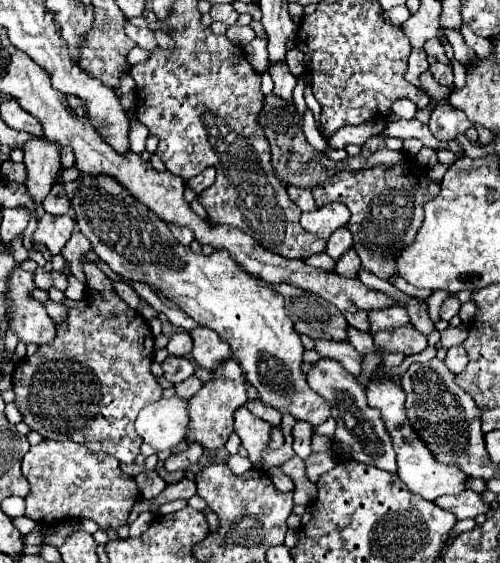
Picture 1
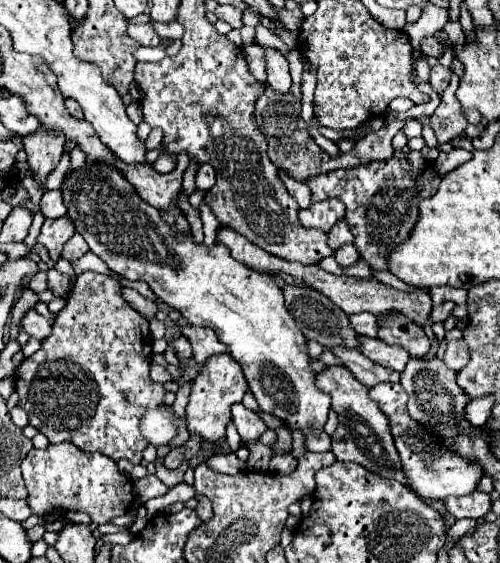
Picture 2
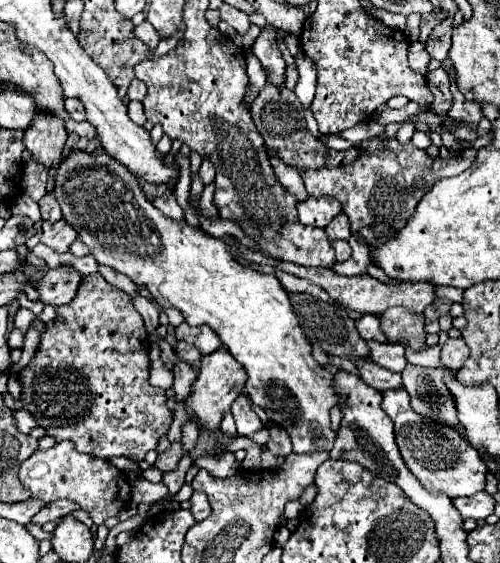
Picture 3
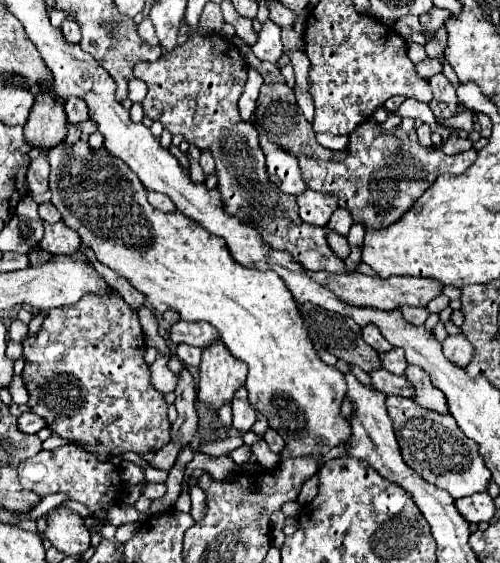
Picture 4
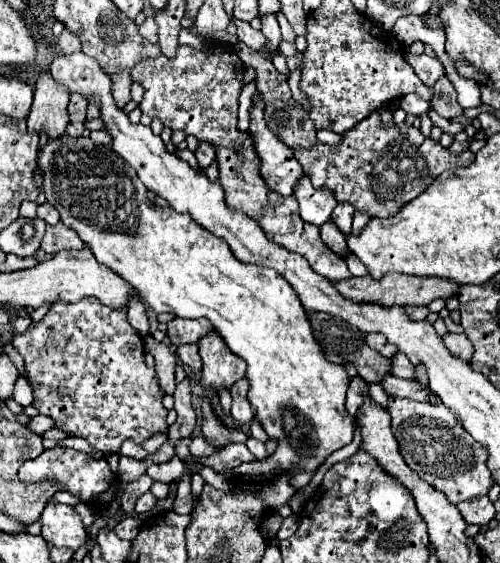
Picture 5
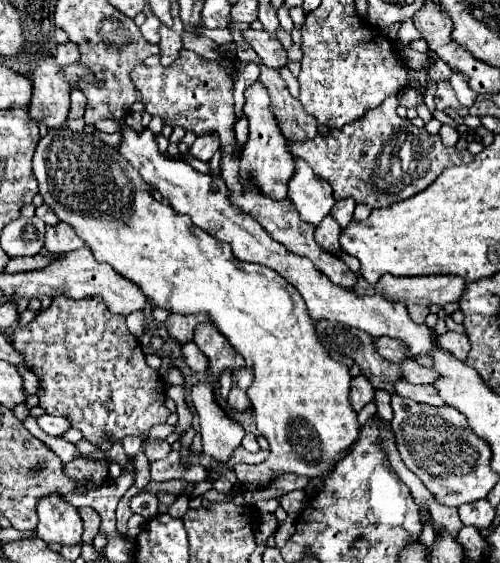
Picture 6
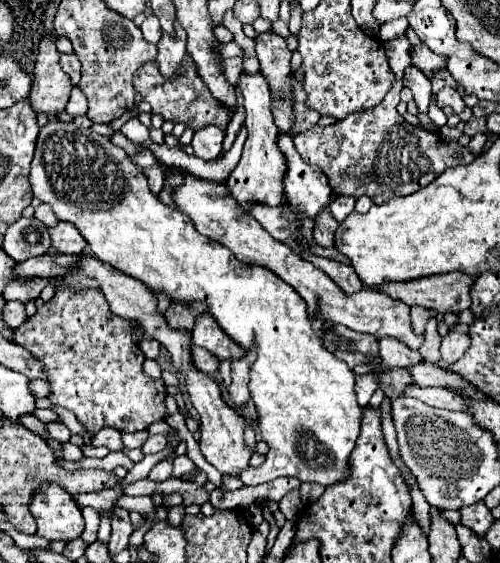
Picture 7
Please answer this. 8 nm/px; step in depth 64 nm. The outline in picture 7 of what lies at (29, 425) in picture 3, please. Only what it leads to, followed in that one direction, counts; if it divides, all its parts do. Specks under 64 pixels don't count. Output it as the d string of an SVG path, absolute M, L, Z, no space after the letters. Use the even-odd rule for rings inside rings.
M46 422L44 426L46 426L46 430L48 430L48 434L52 438L56 438L58 442L68 442L70 430L68 430L66 424L62 424L62 422Z

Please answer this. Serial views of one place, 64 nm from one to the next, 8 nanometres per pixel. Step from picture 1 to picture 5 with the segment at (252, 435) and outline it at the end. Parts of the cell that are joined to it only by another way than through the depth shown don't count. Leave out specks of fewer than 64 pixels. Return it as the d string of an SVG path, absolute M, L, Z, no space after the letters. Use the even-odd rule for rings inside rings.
M246 378L236 382L230 390L230 394L232 394L232 418L238 424L250 424L254 418L254 412L252 412L248 398L246 398L246 392L248 392L248 380Z

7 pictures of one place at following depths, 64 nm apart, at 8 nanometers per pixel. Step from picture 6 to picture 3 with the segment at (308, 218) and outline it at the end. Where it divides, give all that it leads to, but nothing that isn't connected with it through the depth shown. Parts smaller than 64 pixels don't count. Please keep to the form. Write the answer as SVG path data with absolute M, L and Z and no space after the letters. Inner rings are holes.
M308 198L298 202L298 216L304 226L326 228L332 218L342 212L340 202L336 198Z

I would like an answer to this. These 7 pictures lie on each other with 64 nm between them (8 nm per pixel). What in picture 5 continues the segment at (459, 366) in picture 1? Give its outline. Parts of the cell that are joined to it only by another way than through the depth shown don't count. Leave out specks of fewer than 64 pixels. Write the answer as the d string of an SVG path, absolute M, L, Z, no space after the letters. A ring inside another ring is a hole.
M446 334L444 338L442 338L442 342L444 342L444 346L452 352L452 356L456 356L456 358L460 358L460 360L464 360L464 362L470 362L472 360L472 352L474 352L474 348L472 348L472 342L464 336L464 334Z

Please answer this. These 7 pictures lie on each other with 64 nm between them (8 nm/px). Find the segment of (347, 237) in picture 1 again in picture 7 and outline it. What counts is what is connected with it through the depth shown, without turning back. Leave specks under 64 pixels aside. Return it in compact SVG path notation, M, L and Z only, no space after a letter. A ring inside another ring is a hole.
M336 196L328 210L340 222L340 220L346 220L354 212L354 204L356 204L356 198L352 196Z

